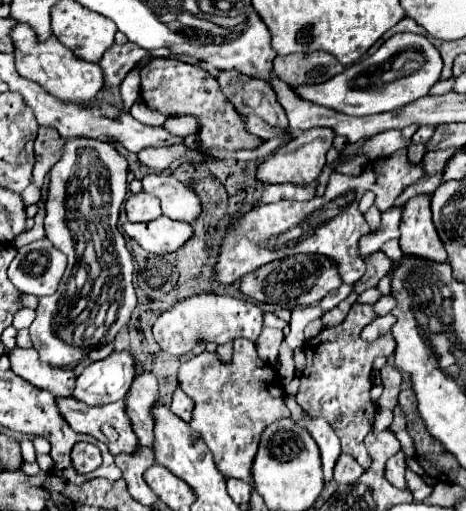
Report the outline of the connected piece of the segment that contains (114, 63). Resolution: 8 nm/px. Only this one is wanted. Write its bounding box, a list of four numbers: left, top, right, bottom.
[98,43,150,89]

